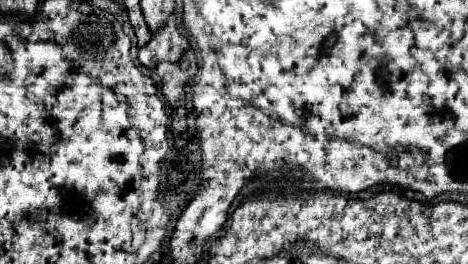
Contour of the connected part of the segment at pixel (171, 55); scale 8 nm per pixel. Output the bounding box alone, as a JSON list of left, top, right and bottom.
[139,19,189,69]

